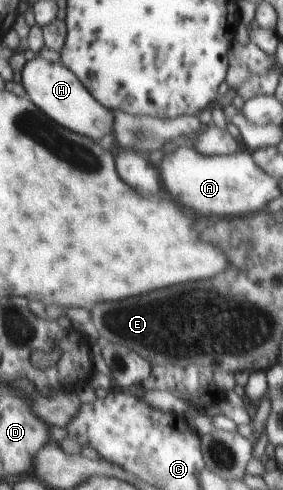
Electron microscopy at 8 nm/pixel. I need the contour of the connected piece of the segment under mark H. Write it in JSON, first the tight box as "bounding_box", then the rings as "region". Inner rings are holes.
{"bounding_box":[20,55,115,140],"region":[[[30,55],[21,70],[20,82],[30,99],[61,126],[93,140],[101,140],[115,132],[115,114],[85,88],[83,81],[68,65]]]}

